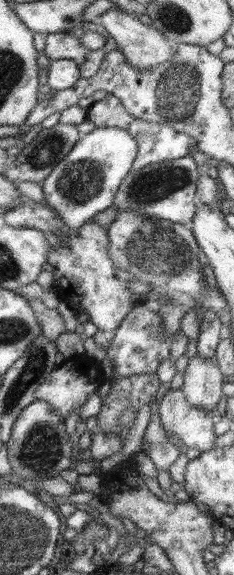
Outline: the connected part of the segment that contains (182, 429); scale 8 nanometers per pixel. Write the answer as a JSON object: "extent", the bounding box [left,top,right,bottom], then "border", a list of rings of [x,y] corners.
{"extent":[158,389,217,451],"border":[[[170,389],[159,403],[158,413],[165,433],[171,432],[188,447],[203,451],[215,451],[213,415],[217,412],[205,411],[187,403],[181,389]]]}

